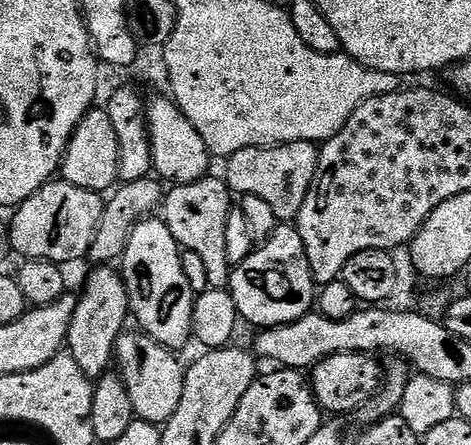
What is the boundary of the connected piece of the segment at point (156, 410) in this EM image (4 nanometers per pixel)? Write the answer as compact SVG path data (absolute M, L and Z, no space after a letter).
M122 331L116 340L114 359L117 361L117 371L123 377L125 386L129 390L129 402L133 402L136 417L150 424L162 426L169 418L173 418L173 410L177 410L177 405L181 403L181 390L185 386L185 368L184 365L179 365L179 360L175 357L178 355L172 349L157 343L152 336L142 331L134 331Z

